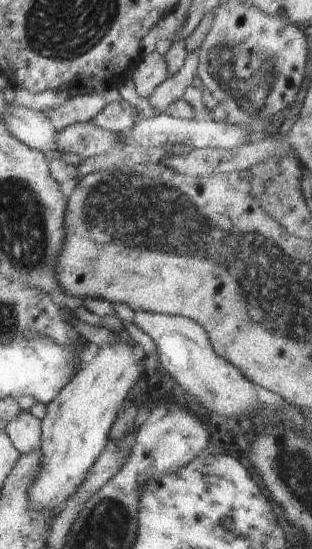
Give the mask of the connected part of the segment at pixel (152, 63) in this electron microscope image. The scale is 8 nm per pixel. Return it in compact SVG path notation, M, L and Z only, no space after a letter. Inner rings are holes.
M155 49L146 52L133 72L135 90L141 98L148 99L151 93L168 77L164 56Z

